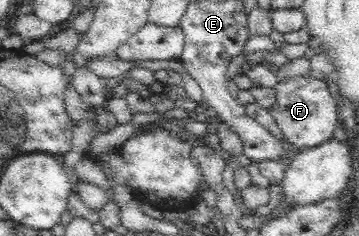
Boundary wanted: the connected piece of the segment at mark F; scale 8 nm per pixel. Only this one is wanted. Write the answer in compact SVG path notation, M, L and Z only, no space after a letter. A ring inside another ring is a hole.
M311 75L286 78L275 87L276 102L271 106L271 115L274 117L281 136L292 146L302 150L320 146L332 136L337 125L336 105L328 92L323 80Z

